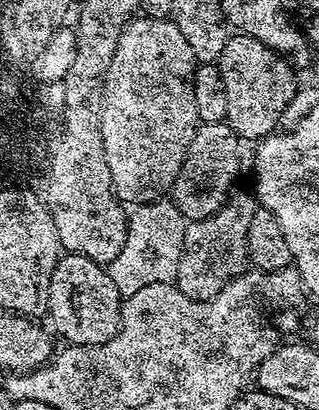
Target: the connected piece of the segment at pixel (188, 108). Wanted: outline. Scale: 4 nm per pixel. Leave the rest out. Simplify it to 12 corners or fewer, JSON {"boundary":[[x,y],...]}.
{"boundary":[[125,25],[101,133],[127,205],[164,198],[200,125],[193,49]]}

